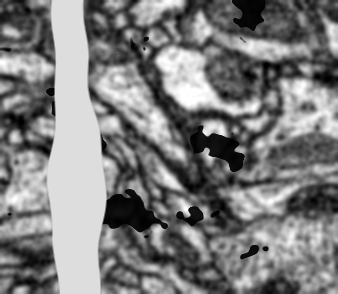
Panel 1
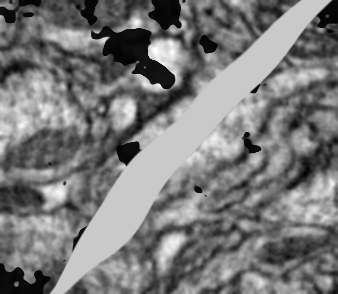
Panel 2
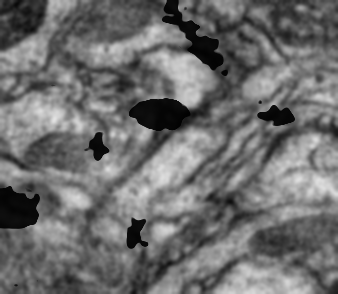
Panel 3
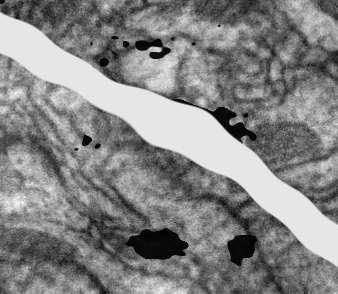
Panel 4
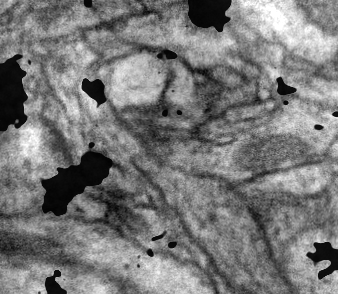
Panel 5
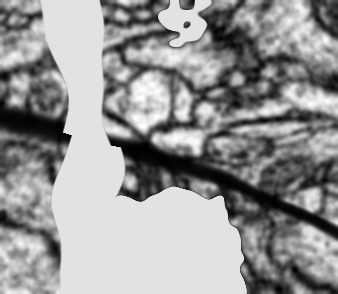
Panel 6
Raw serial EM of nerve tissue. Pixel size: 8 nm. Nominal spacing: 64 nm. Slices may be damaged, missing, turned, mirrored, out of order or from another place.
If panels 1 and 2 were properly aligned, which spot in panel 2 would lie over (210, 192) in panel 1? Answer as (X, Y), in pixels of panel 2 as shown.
(111, 163)

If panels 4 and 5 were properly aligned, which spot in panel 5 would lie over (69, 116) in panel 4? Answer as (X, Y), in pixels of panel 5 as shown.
(77, 97)

